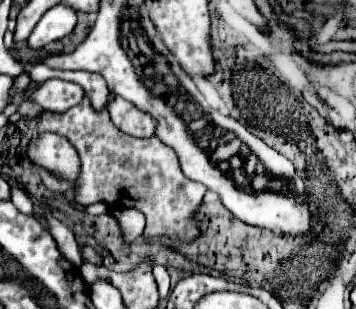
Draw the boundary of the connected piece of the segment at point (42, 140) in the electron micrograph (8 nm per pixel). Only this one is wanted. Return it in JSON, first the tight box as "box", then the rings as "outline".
{"box":[29,133,79,181],"outline":[[[41,133],[29,145],[29,159],[61,179],[75,181],[79,175],[79,157],[71,143],[55,133]]]}

